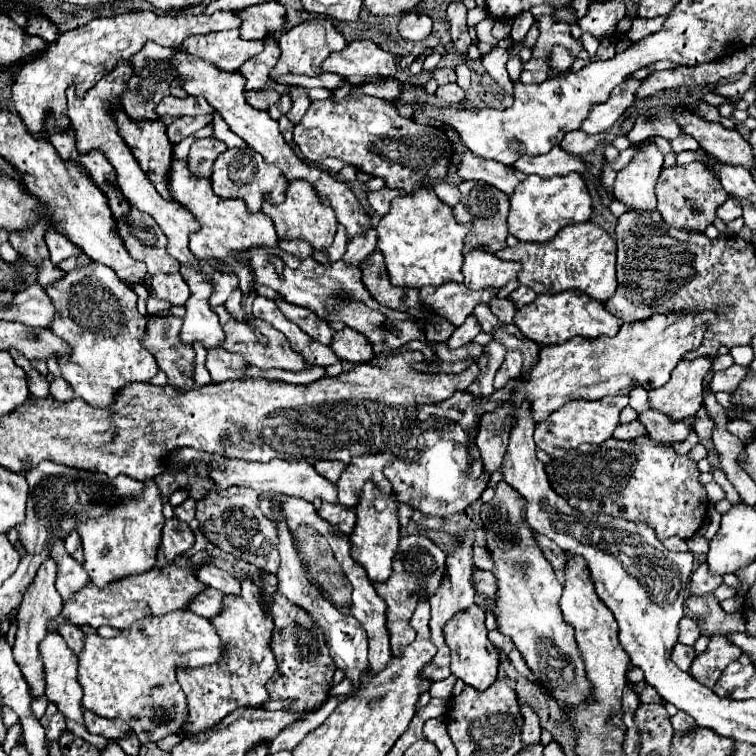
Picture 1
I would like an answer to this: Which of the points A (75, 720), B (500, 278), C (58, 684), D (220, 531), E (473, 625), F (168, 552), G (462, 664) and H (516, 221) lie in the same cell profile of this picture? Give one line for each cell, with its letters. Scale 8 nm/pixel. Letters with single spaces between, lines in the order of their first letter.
A C
B
D
E G
F
H

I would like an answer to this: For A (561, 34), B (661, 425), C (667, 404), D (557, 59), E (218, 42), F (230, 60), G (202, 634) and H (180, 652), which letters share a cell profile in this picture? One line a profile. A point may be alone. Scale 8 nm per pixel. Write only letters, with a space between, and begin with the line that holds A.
A
B
C
D
E F
G H

